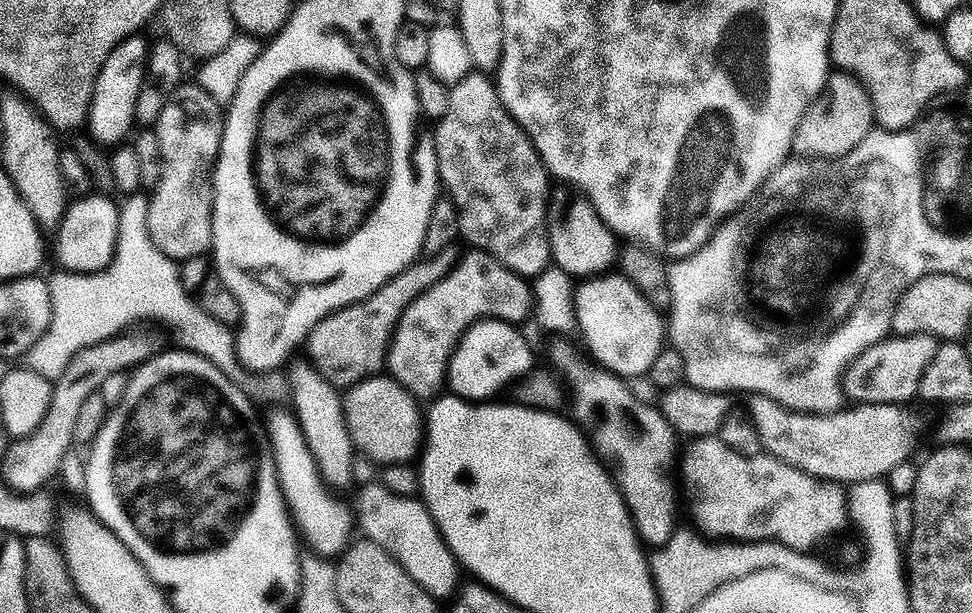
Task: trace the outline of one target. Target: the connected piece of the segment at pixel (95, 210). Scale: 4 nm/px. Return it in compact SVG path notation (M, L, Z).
M92 195L73 199L57 223L58 241L54 244L54 256L63 271L96 273L109 264L115 251L119 205L104 196Z

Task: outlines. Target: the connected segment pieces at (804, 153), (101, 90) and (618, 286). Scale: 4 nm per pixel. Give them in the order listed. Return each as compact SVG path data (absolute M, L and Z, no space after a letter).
M839 70L829 71L828 77L824 80L824 88L819 94L808 103L808 108L800 115L798 126L794 130L791 151L797 157L831 157L846 154L847 151L854 149L862 139L874 127L874 117L872 114L872 99L868 97L868 92L848 72Z
M133 34L118 42L118 46L114 46L114 50L106 58L94 84L86 129L100 144L119 145L123 141L120 139L134 128L134 106L138 106L139 90L144 81L144 69L148 67L150 51L149 41L144 41L142 37L143 35Z
M623 274L610 275L585 279L584 288L573 291L574 320L597 365L621 378L643 377L665 343L666 324L660 321L656 313L659 311Z

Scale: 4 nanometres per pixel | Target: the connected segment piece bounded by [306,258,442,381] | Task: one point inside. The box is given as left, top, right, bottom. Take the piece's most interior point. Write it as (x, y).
(354, 340)

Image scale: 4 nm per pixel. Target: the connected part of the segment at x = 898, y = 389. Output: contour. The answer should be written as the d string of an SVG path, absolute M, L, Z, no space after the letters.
M927 334L914 336L889 335L872 344L852 361L843 374L843 392L852 402L892 403L903 405L920 390L920 379L939 346L937 337Z

